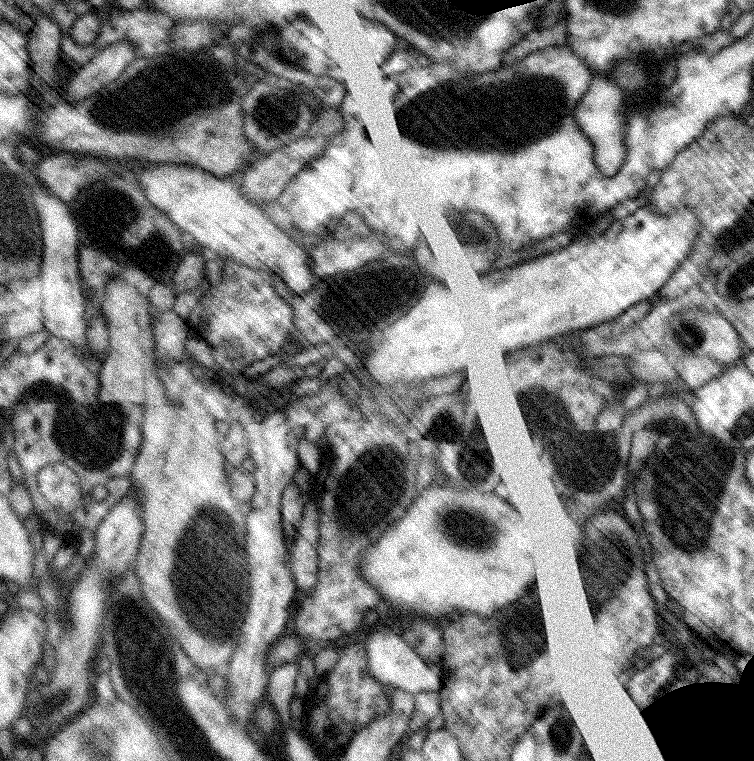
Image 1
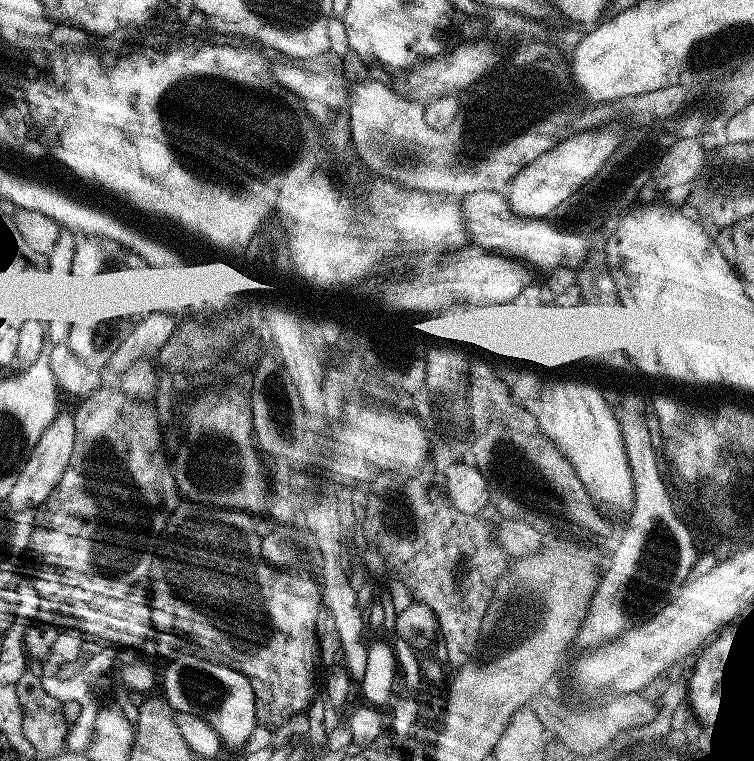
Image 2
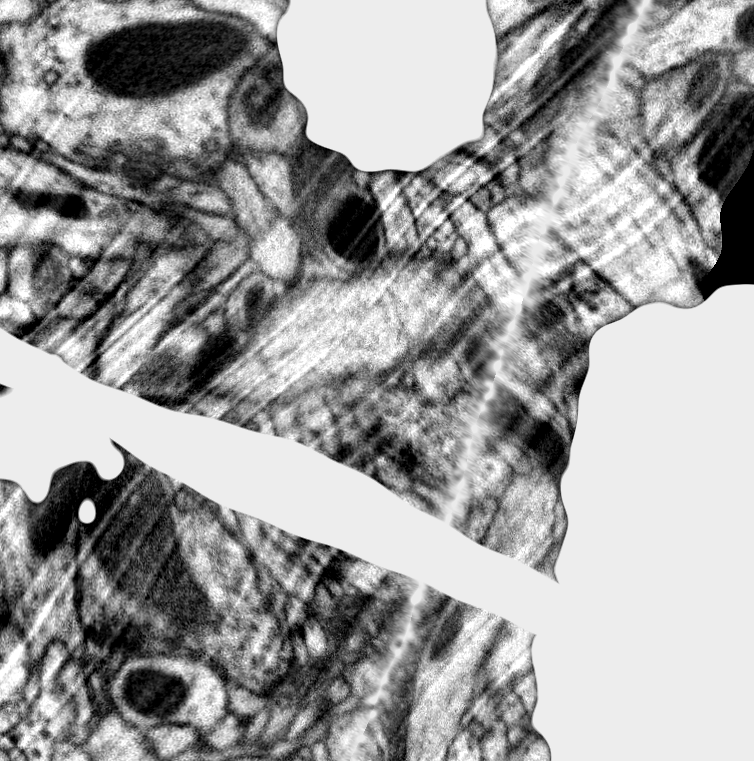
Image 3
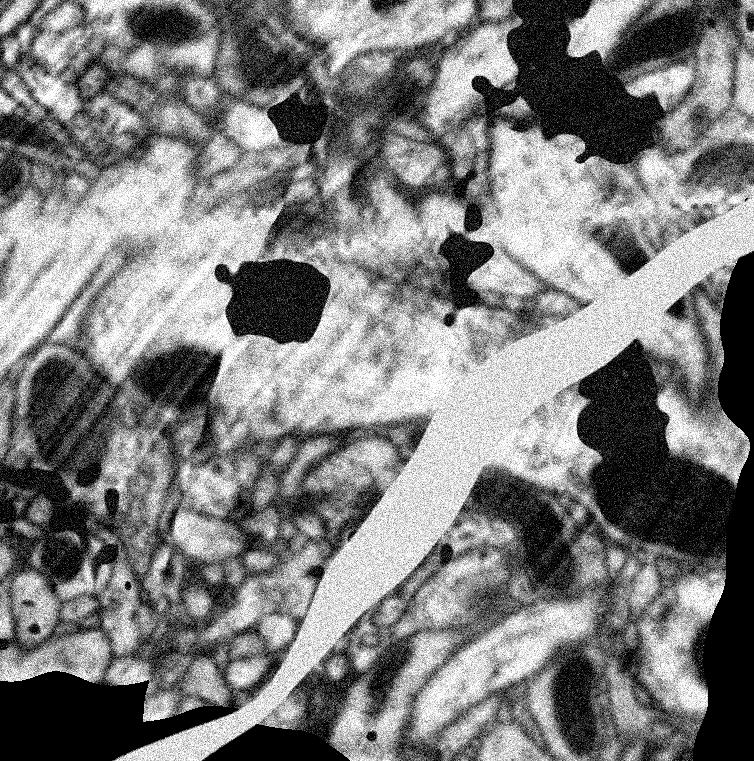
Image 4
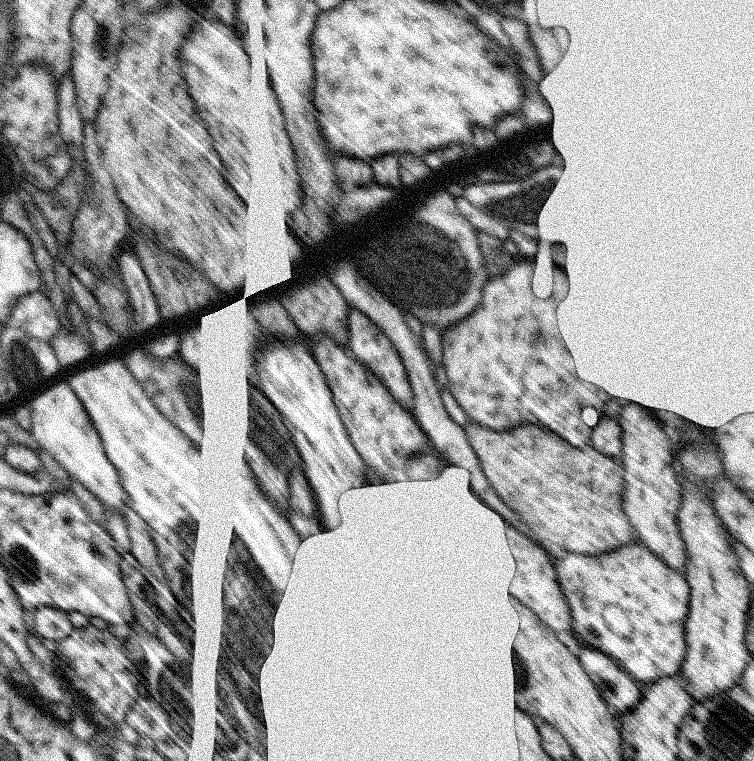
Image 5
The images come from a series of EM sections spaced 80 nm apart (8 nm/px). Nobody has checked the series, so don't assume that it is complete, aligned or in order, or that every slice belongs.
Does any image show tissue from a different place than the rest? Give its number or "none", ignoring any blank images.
5

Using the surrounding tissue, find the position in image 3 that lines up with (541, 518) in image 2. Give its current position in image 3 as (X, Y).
(510, 421)

